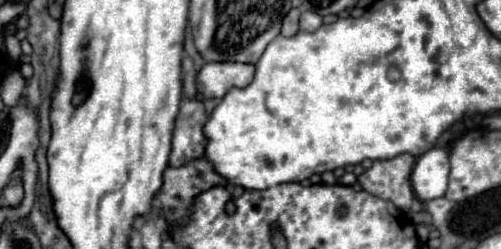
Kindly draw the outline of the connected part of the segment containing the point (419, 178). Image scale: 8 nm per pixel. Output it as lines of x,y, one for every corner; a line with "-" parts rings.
440,146
428,150
416,160
412,176
410,176
414,194
422,202
444,196
446,186
448,186
448,174
450,174
448,150

